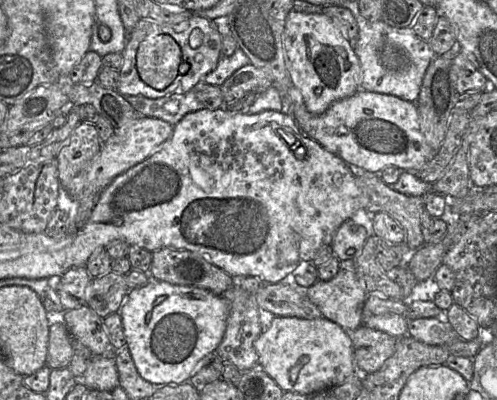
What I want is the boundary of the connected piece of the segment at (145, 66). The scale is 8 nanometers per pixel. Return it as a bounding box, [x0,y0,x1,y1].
[136,34,182,90]

